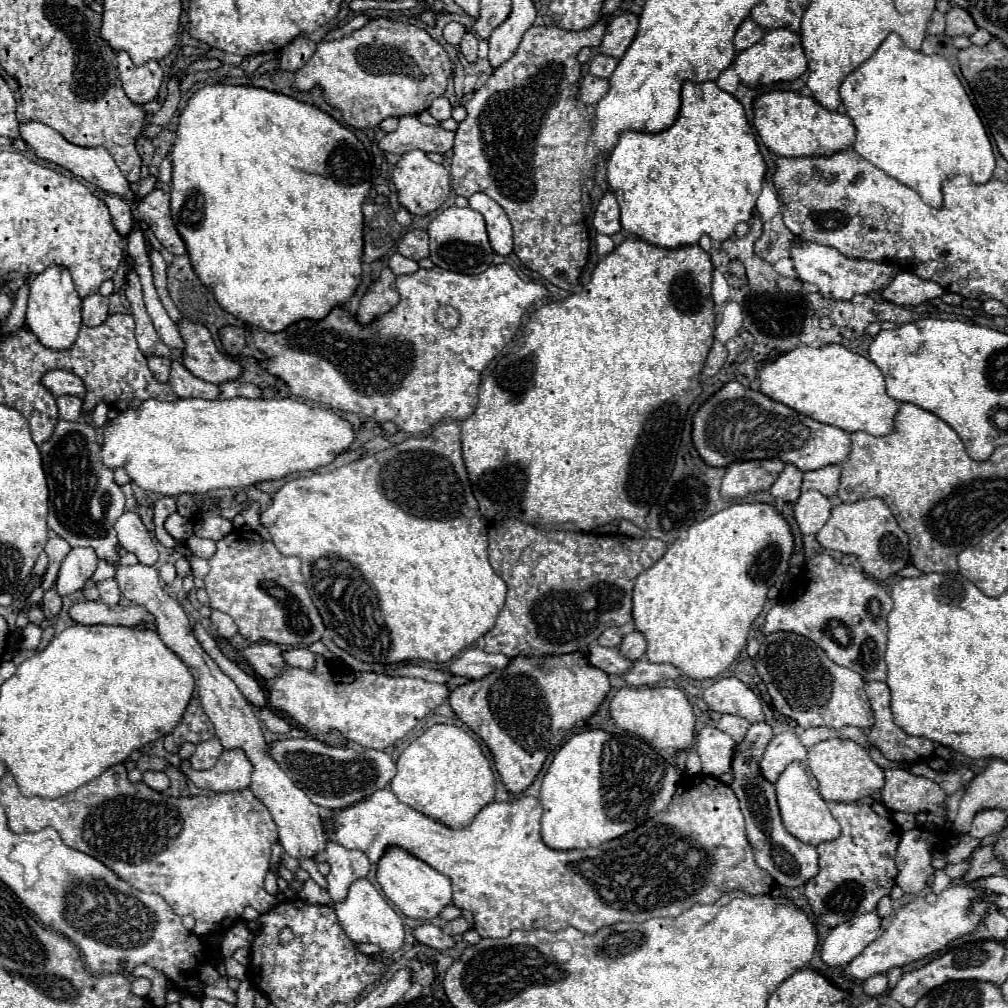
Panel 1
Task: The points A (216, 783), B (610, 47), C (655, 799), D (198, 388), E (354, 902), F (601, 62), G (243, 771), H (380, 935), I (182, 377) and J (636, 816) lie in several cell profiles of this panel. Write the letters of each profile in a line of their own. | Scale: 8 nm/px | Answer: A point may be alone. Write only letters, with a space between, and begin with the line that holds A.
A G
B
C J
D I
E H
F

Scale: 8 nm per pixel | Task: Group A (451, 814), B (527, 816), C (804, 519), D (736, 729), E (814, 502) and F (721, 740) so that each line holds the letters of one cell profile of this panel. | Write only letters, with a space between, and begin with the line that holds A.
A
B
C E
D
F

